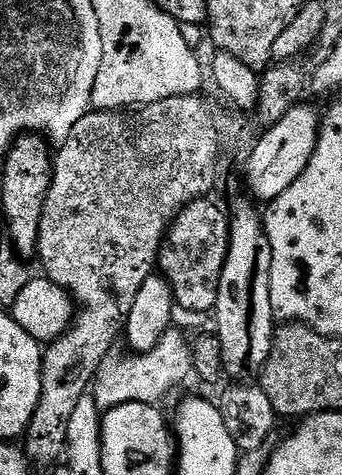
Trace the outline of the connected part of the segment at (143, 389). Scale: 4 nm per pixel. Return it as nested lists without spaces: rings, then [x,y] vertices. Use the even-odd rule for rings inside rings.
[[[176,327],[166,331],[164,337],[150,351],[143,351],[120,357],[111,353],[101,363],[97,371],[92,394],[98,410],[105,413],[121,404],[140,403],[150,406],[161,404],[161,400],[178,385],[182,384],[194,372],[191,353],[193,348],[189,340]]]

